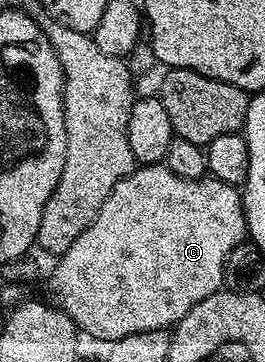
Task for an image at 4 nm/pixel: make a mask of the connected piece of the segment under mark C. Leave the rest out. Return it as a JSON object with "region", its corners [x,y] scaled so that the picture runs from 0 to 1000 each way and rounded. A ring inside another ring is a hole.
{"region":[[[615,456],[517,459],[509,472],[460,489],[460,500],[445,500],[445,511],[430,511],[430,522],[415,522],[415,544],[400,544],[385,577],[370,577],[370,599],[355,599],[355,610],[279,666],[279,677],[264,677],[264,688],[249,688],[249,699],[208,718],[211,740],[196,749],[200,820],[192,818],[192,823],[204,829],[208,845],[253,865],[279,887],[291,917],[317,923],[321,914],[347,936],[396,936],[396,950],[408,953],[506,920],[615,914],[675,892],[687,876],[702,876],[702,865],[717,865],[717,854],[732,854],[732,843],[747,843],[747,831],[777,831],[777,820],[834,801],[853,710],[868,710],[868,688],[883,688],[883,677],[925,669],[932,633],[913,539],[894,519],[796,489],[691,494],[642,478],[642,467]]]}

